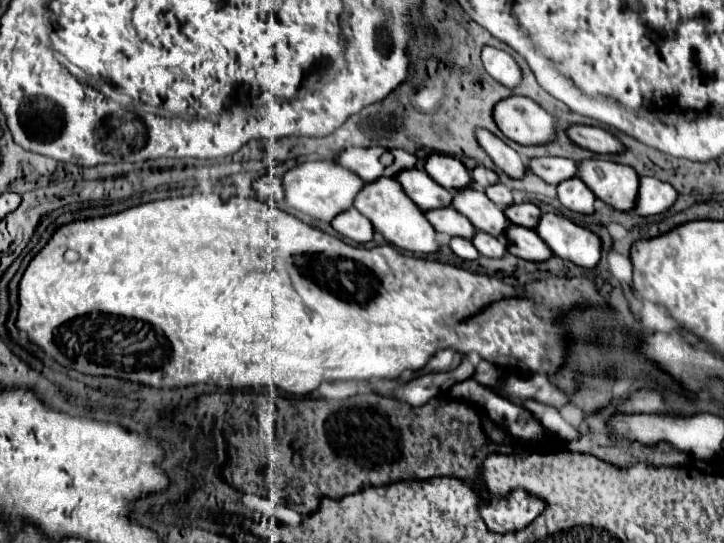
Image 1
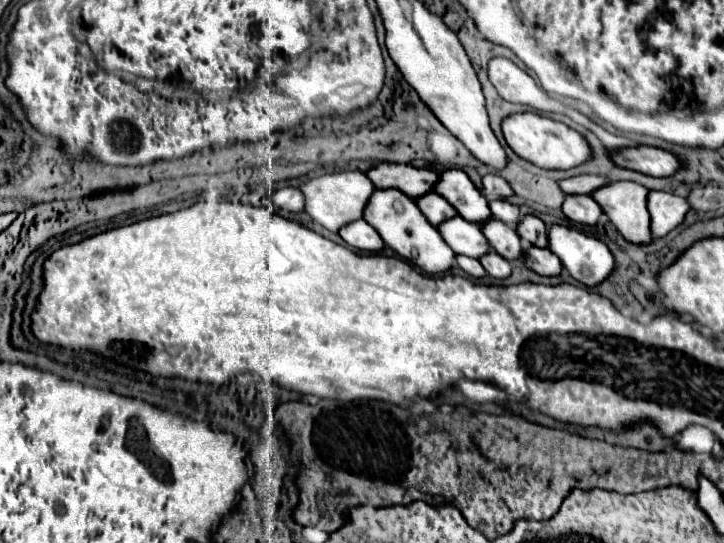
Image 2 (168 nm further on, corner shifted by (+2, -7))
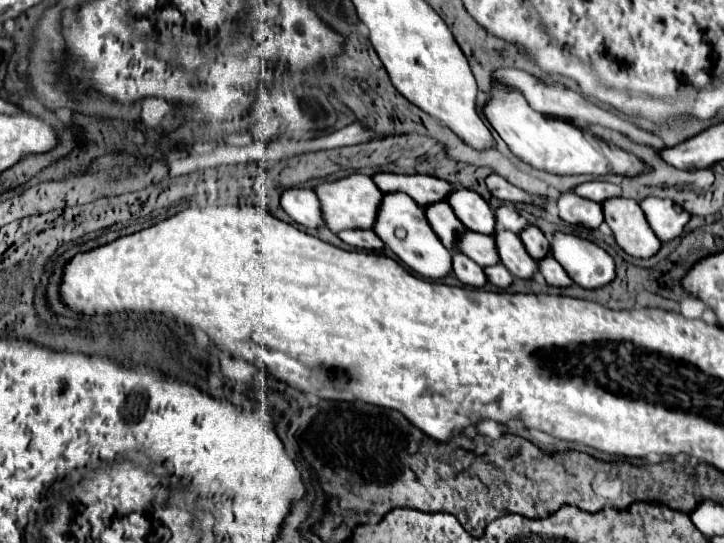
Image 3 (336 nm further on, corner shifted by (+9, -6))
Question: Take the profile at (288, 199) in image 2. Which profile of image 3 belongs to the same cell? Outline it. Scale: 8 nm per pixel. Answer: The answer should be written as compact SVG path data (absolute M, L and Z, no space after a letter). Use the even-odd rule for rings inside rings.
M289 189L281 195L283 211L299 225L307 229L319 229L325 225L321 203L313 189Z

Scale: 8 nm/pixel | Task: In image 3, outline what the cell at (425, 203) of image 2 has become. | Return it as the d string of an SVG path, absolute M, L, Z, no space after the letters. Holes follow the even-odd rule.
M447 201L445 203L435 203L433 207L425 207L425 215L427 215L429 225L437 233L437 237L441 239L441 243L449 251L455 251L457 243L459 243L459 237L467 231L467 227L457 219L451 205Z

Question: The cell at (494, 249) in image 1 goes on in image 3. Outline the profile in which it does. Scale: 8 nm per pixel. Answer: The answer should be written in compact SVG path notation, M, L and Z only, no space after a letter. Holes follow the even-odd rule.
M497 263L497 265L491 265L491 267L485 267L485 275L487 275L487 279L495 285L495 287L499 287L499 289L507 289L509 285L511 285L511 281L513 281L513 275L505 269L505 265L501 265L501 263Z

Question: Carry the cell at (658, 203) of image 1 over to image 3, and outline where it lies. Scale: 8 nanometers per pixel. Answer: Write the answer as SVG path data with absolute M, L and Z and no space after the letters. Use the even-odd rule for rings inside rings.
M649 197L641 201L641 209L661 243L669 243L683 233L683 227L691 219L691 215L681 209L677 203L669 199Z

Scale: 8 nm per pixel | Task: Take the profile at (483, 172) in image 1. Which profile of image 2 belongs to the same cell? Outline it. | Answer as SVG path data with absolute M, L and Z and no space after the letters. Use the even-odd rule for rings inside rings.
M486 174L482 178L482 194L484 196L498 196L498 198L508 198L512 196L510 184L498 176L498 174Z

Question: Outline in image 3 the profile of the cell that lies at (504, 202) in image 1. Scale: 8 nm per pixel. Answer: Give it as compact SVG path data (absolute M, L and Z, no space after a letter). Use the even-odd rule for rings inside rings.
M503 205L495 211L497 215L497 229L507 229L507 231L513 231L515 235L519 235L519 231L523 231L529 223L525 217L521 217L515 209Z

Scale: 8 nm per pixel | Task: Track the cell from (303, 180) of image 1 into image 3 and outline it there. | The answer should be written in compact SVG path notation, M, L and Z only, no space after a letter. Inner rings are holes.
M353 173L349 177L337 179L337 181L325 181L315 187L317 197L321 199L321 209L325 215L325 225L333 231L339 233L343 229L373 229L383 193L381 189L373 183L371 177L363 173Z

